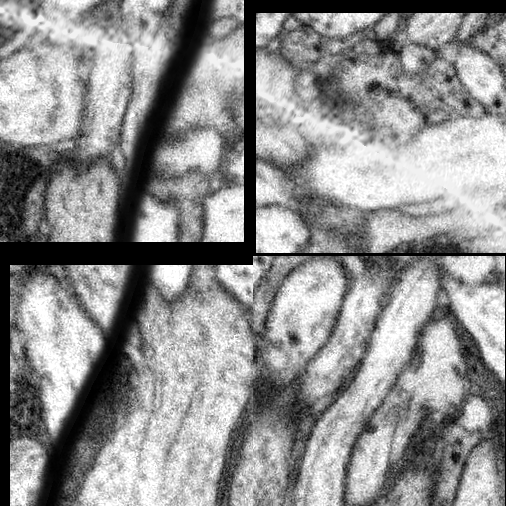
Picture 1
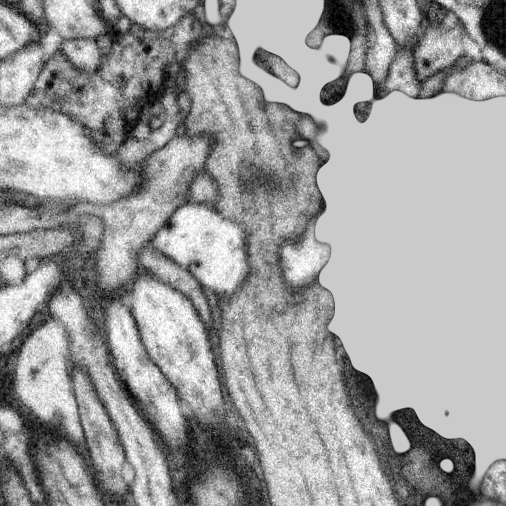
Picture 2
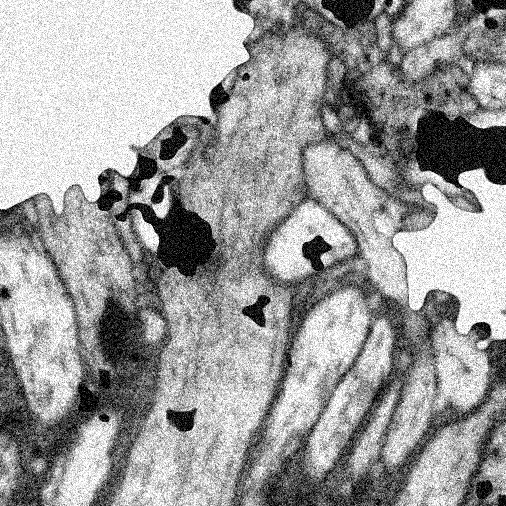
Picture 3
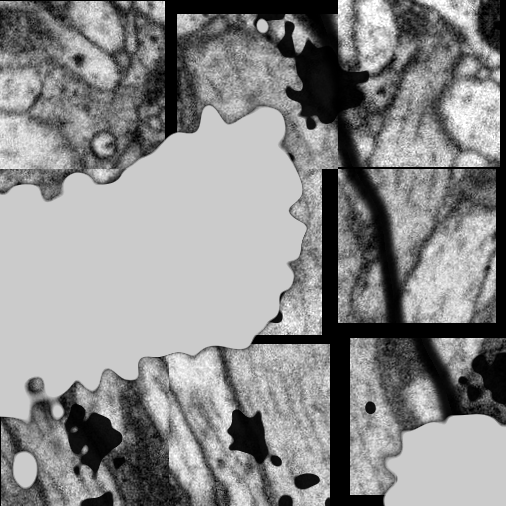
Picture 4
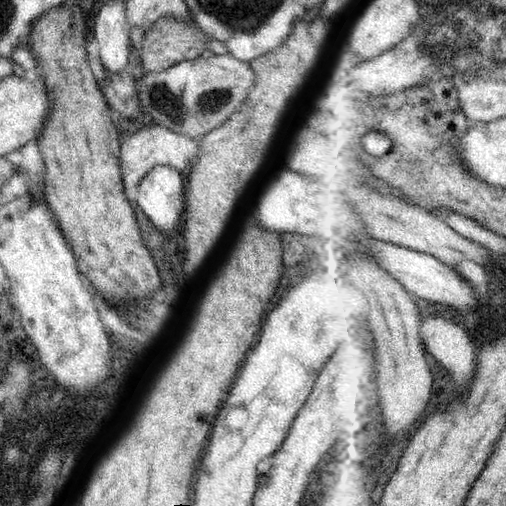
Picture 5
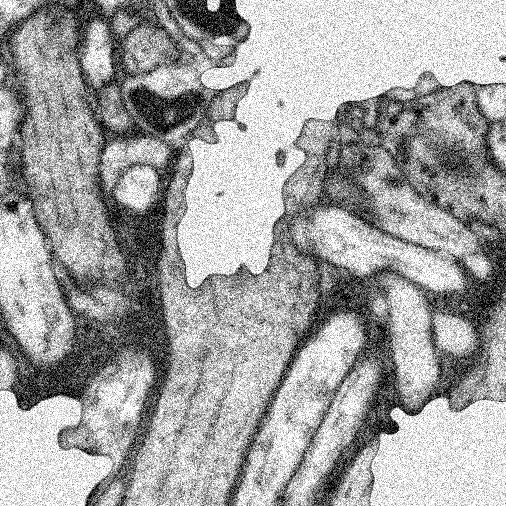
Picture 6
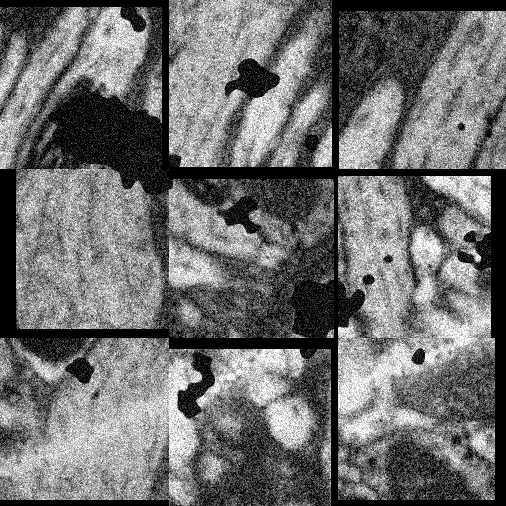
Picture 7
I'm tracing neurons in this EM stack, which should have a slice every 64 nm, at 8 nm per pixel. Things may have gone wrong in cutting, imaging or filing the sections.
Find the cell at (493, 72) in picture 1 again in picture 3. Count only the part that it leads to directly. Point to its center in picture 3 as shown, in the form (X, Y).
(494, 86)

